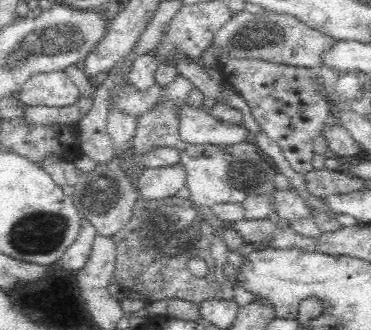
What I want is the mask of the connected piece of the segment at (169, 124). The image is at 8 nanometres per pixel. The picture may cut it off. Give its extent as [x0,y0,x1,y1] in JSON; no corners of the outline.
[135,108,180,160]

